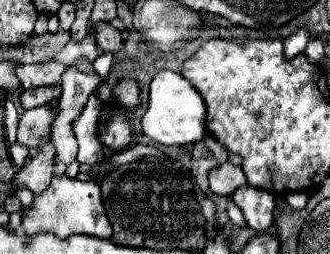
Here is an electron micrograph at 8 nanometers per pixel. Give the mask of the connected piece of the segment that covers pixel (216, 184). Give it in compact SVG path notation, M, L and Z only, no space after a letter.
M225 162L225 164L215 166L209 172L209 188L215 194L231 196L241 186L247 186L247 178L245 178L245 172L243 172L241 166Z

